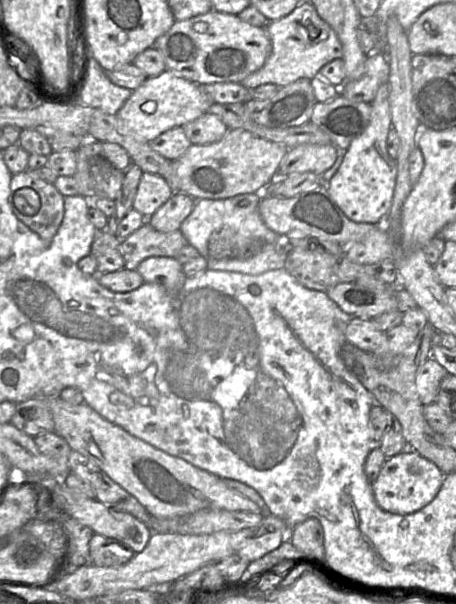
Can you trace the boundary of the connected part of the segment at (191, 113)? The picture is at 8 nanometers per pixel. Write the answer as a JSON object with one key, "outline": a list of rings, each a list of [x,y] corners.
{"outline":[[[166,69],[157,76],[148,77],[124,103],[117,115],[126,128],[141,141],[150,143],[160,134],[199,118],[212,103],[203,86],[191,82]]]}

